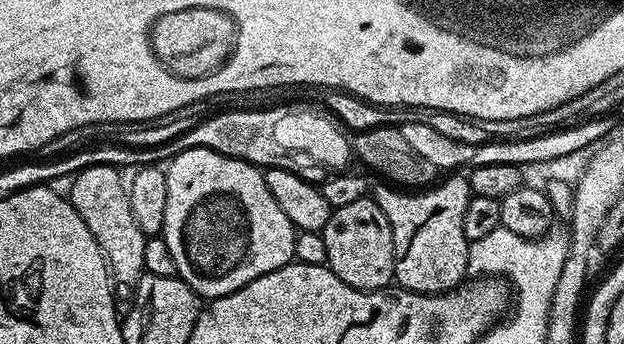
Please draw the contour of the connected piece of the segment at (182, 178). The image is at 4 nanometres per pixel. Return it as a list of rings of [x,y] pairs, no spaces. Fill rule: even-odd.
[[[184,150],[166,165],[166,219],[162,234],[170,255],[174,255],[176,276],[185,281],[201,299],[225,297],[284,265],[293,264],[298,230],[274,203],[263,172],[250,162],[230,158],[214,150]]]

